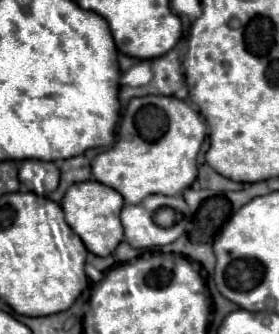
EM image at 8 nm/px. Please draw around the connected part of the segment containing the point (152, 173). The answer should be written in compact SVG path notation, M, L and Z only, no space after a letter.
M174 96L132 98L120 120L118 142L92 160L92 176L116 188L126 204L140 204L150 194L176 196L196 180L196 156L206 138L202 116Z

